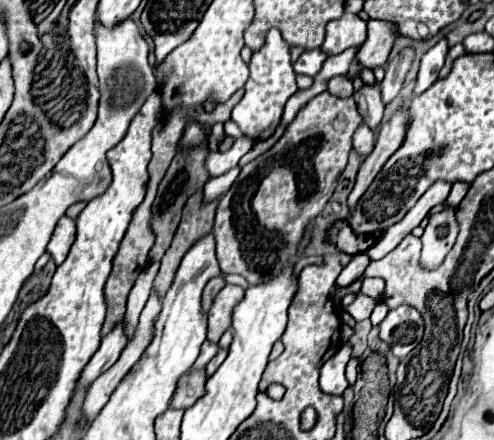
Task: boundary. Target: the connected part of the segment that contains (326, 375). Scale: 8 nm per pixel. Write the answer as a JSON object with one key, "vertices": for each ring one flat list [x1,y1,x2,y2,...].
{"vertices":[[343,343,339,347,339,351,336,351,335,355,331,359,327,359,321,367,321,379,319,379,319,385,325,393,331,393,331,395,341,395,349,383,347,383,347,377,345,377,345,367,351,359,351,345,349,343]]}

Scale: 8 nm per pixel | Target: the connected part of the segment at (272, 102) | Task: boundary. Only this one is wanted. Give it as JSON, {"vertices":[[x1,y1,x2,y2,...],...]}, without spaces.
{"vertices":[[271,29,267,33,265,45,253,53,249,71,251,71,251,75,245,83,245,95,235,105,231,119,239,125,239,129,243,131,245,137,249,137,251,141,261,141,261,139,267,139,273,135,273,131,279,125,279,119,283,115,283,107,285,107,287,99,298,90,289,47,277,29]]}

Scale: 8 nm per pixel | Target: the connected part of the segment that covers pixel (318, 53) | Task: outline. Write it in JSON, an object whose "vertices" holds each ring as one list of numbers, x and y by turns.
{"vertices":[[313,49,313,51,303,51,303,55,297,59,295,63,295,71,303,73,303,75,311,75,315,77,321,71,323,61,327,59,327,55,321,49]]}

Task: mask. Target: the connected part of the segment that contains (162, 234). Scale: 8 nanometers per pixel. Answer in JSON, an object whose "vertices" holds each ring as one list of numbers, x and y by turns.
{"vertices":[[197,147,197,149,189,151,187,155,179,155,177,159,171,161,165,177,161,179,159,191,157,191,157,197,155,197,155,203,151,207,151,229,155,233,155,245,149,251,149,261,151,263,153,261,159,261,161,255,171,245,171,239,175,237,175,231,177,231,179,221,181,221,181,211,183,211,189,195,195,193,195,191,199,191,199,189,203,189,205,181,209,179,209,173,203,167,205,155,207,155,207,149,205,147]]}

